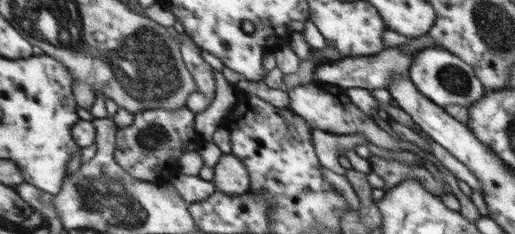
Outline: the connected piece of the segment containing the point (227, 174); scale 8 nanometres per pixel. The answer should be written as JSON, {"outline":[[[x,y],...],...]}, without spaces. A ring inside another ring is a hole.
{"outline":[[[222,154],[211,181],[215,189],[226,195],[242,195],[251,189],[250,175],[240,158],[234,154]]]}

